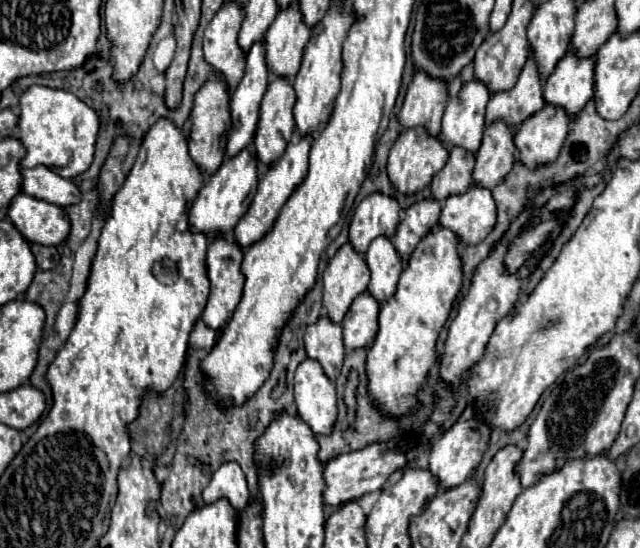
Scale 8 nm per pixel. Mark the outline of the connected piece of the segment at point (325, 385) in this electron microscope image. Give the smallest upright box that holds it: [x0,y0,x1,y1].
[295,359,337,433]

